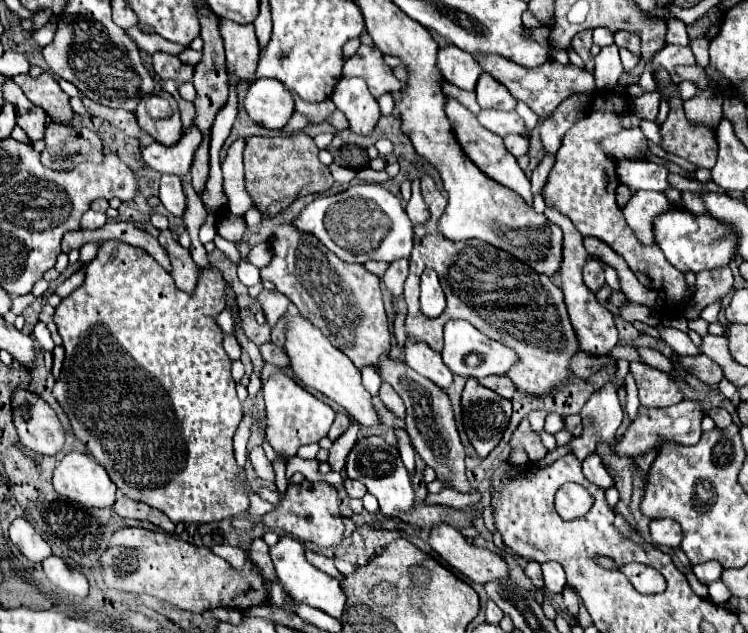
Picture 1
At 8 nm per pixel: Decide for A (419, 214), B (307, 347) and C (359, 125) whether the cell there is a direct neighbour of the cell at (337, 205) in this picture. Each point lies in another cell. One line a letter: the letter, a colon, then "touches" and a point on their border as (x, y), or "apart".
A: touches (408, 216)
B: apart
C: apart

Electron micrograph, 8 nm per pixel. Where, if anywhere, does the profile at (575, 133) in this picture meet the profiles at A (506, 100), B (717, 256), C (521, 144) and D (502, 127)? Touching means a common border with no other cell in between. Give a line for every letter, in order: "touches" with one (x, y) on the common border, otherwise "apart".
A: apart
B: touches (667, 260)
C: apart
D: apart

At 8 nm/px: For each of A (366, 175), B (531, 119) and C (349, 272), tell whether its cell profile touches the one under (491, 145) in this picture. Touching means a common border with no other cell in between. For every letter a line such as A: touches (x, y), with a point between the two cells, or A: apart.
A: apart
B: apart
C: apart

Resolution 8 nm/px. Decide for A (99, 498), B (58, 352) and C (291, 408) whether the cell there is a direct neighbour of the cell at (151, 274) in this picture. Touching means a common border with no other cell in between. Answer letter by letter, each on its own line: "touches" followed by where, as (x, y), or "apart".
A: touches (105, 470)
B: touches (63, 363)
C: apart

